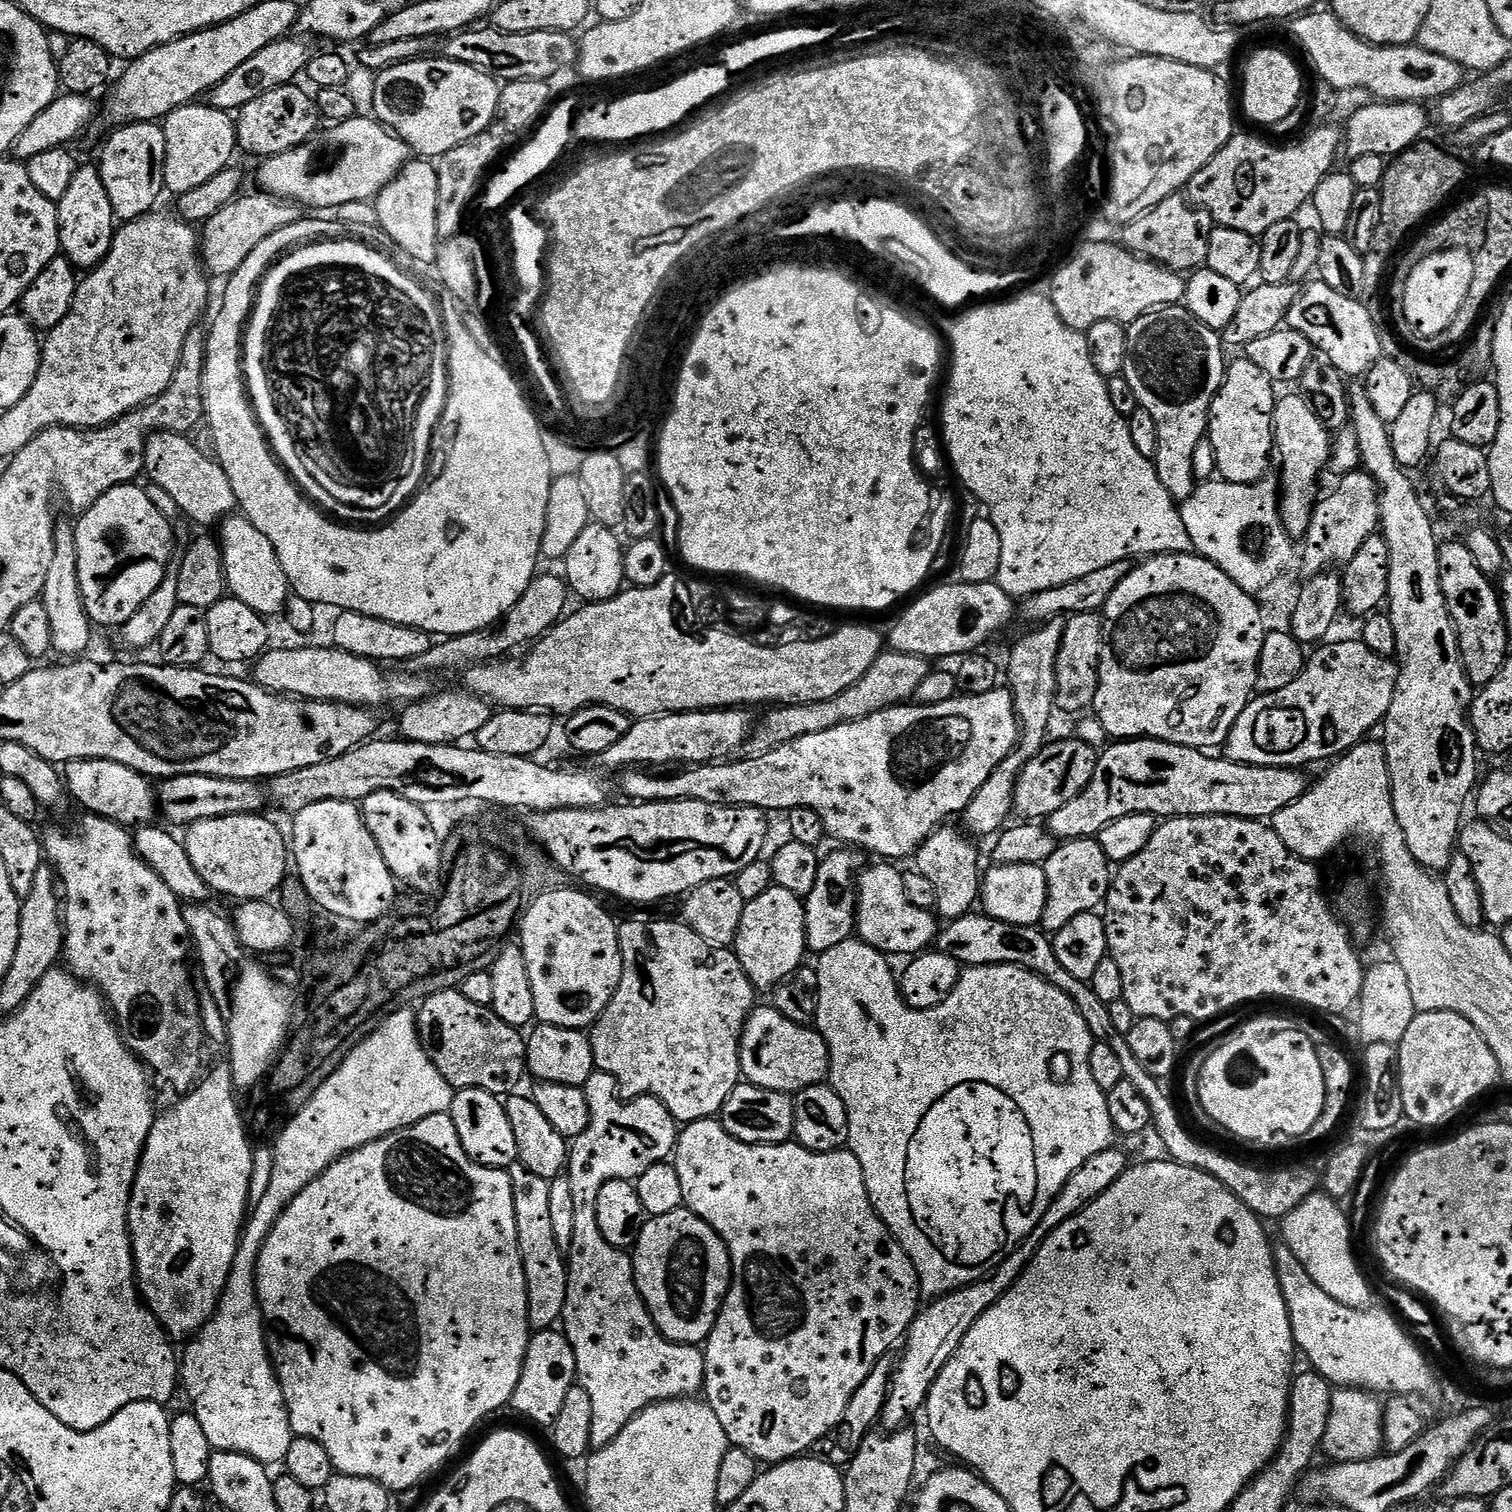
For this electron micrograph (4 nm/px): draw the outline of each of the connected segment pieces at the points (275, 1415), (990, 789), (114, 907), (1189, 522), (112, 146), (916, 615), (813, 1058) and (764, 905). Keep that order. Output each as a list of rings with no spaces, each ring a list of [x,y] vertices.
[[[411,1007],[400,1008],[383,1017],[376,1029],[344,1059],[342,1066],[338,1066],[338,1070],[334,1070],[334,1074],[330,1074],[330,1078],[322,1082],[322,1086],[308,1099],[304,1109],[295,1113],[296,1124],[285,1123],[279,1129],[275,1137],[276,1144],[274,1143],[274,1178],[270,1178],[270,1190],[266,1190],[266,1198],[262,1198],[262,1202],[251,1209],[244,1230],[240,1233],[238,1254],[234,1258],[234,1266],[230,1270],[224,1293],[220,1295],[220,1305],[216,1308],[215,1316],[196,1333],[184,1352],[182,1384],[188,1389],[194,1415],[198,1422],[202,1422],[202,1430],[206,1430],[206,1438],[210,1438],[213,1450],[246,1454],[259,1464],[280,1466],[283,1465],[286,1450],[290,1450],[290,1442],[294,1438],[286,1398],[282,1394],[280,1379],[276,1376],[270,1355],[270,1340],[266,1335],[260,1295],[256,1292],[256,1263],[260,1251],[265,1238],[286,1210],[286,1206],[290,1206],[290,1202],[298,1198],[300,1191],[310,1186],[310,1182],[314,1182],[314,1178],[318,1178],[335,1160],[340,1160],[346,1154],[378,1138],[389,1136],[391,1132],[414,1126],[422,1122],[422,1118],[448,1112],[452,1107],[453,1095],[450,1082],[446,1082],[446,1078],[438,1074],[434,1062],[430,1062],[426,1050],[420,1044],[416,1012]]]
[[[1055,616],[1047,620],[1045,624],[1037,624],[1025,636],[1016,640],[1016,645],[1008,652],[1008,668],[1006,664],[1006,684],[1014,698],[1016,717],[1020,723],[1020,740],[1016,749],[982,782],[982,790],[974,794],[974,798],[962,813],[963,827],[973,837],[995,837],[1009,823],[1008,815],[1013,815],[1014,790],[1022,770],[1034,754],[1044,749],[1049,743],[1047,738],[1047,726],[1053,708],[1056,707],[1056,687],[1058,686],[1058,654],[1062,650],[1062,634],[1064,633],[1065,617]]]
[[[91,814],[81,815],[80,825],[77,828],[56,828],[42,840],[42,852],[47,863],[51,864],[57,877],[59,887],[62,889],[62,919],[64,921],[64,950],[63,959],[68,959],[66,963],[67,971],[71,972],[77,980],[85,985],[91,986],[104,997],[107,1007],[110,1009],[116,1027],[120,1029],[120,1034],[124,1038],[124,1043],[128,1045],[145,1069],[151,1070],[164,1084],[169,1084],[176,1091],[176,1094],[184,1094],[189,1091],[201,1079],[200,1072],[200,1020],[196,1017],[196,1000],[192,997],[192,988],[188,985],[188,952],[190,956],[190,937],[182,901],[175,896],[158,878],[158,874],[150,865],[141,860],[136,852],[134,836],[123,824],[115,824],[113,820],[107,820],[101,816]]]
[[[1266,475],[1254,484],[1212,478],[1199,483],[1190,498],[1180,504],[1193,549],[1204,559],[1215,562],[1240,588],[1253,594],[1270,586],[1294,560],[1294,540],[1285,530],[1280,482],[1274,476]]]
[[[159,123],[125,124],[104,144],[100,152],[98,167],[102,186],[110,197],[110,206],[117,221],[127,222],[146,216],[157,207],[160,195],[165,195],[164,159],[166,158],[166,138]]]
[[[995,582],[990,584],[955,583],[940,584],[937,588],[930,589],[925,596],[917,595],[911,601],[913,604],[897,618],[896,625],[892,628],[892,633],[887,633],[886,640],[890,645],[891,651],[914,654],[925,658],[933,658],[932,656],[956,656],[955,658],[960,658],[965,654],[972,654],[977,650],[983,649],[980,647],[991,636],[998,635],[1011,622],[1012,612],[1014,616],[1014,600],[1013,597],[1006,594],[1006,590],[1000,588],[999,584]]]
[[[753,1007],[740,1035],[740,1071],[743,1079],[766,1090],[789,1094],[825,1083],[830,1070],[830,1054],[822,1034],[815,1027],[782,1018],[776,1008],[760,1007]]]
[[[774,886],[766,894],[747,901],[734,951],[753,988],[772,990],[785,983],[805,963],[808,952],[804,900],[790,894],[790,890]]]

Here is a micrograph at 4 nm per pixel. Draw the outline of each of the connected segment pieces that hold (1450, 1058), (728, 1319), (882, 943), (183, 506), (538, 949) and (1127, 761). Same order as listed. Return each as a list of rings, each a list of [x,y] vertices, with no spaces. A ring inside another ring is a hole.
[[[1417,1012],[1398,1045],[1396,1075],[1405,1117],[1420,1128],[1436,1128],[1472,1104],[1501,1079],[1494,1050],[1462,1014]]]
[[[713,1118],[710,1120],[699,1120],[693,1124],[685,1124],[679,1129],[674,1149],[674,1163],[678,1170],[678,1179],[682,1182],[683,1207],[693,1212],[698,1218],[702,1218],[720,1235],[722,1242],[728,1248],[730,1262],[732,1263],[732,1284],[728,1287],[728,1293],[724,1296],[724,1305],[720,1307],[720,1313],[714,1322],[714,1330],[709,1334],[702,1348],[704,1353],[703,1395],[706,1397],[708,1405],[714,1410],[714,1414],[718,1414],[718,1422],[722,1422],[722,1430],[726,1430],[726,1438],[731,1447],[742,1449],[743,1452],[750,1454],[764,1466],[781,1464],[783,1460],[799,1458],[811,1450],[814,1442],[818,1442],[818,1438],[830,1434],[830,1430],[834,1430],[839,1426],[842,1414],[846,1414],[846,1406],[850,1402],[850,1398],[854,1398],[854,1390],[858,1390],[858,1386],[862,1386],[862,1382],[866,1382],[866,1374],[870,1374],[870,1370],[874,1370],[874,1366],[883,1356],[887,1356],[893,1351],[892,1347],[896,1343],[897,1347],[905,1339],[908,1327],[912,1325],[913,1318],[922,1307],[922,1293],[920,1283],[918,1282],[918,1274],[914,1270],[914,1266],[910,1262],[906,1250],[902,1250],[900,1243],[892,1237],[890,1230],[884,1225],[882,1218],[874,1210],[874,1206],[870,1202],[870,1194],[866,1190],[866,1178],[862,1178],[862,1162],[858,1162],[858,1158],[854,1158],[854,1154],[850,1151],[811,1152],[802,1147],[801,1144],[795,1142],[786,1144],[743,1144],[742,1141],[734,1138],[720,1125],[719,1119]]]
[[[876,862],[873,868],[865,867],[861,871],[856,893],[855,935],[889,957],[912,958],[935,945],[937,917],[929,909],[914,906],[910,898],[906,898],[903,875],[901,869],[896,868],[899,867],[888,862]]]
[[[154,432],[146,442],[144,472],[153,484],[162,486],[170,498],[174,498],[179,515],[189,516],[196,524],[219,525],[226,516],[237,511],[236,495],[230,486],[230,478],[211,455],[191,444],[187,435],[179,432]]]
[[[565,886],[556,892],[542,894],[523,909],[522,919],[518,924],[518,943],[526,958],[530,990],[534,990],[536,1020],[540,1024],[577,1030],[591,1029],[614,998],[616,988],[620,985],[624,963],[620,953],[617,921],[612,921],[611,914],[595,900],[595,895],[584,892],[575,892],[571,886]]]
[[[1147,738],[1121,740],[1109,743],[1099,753],[1096,769],[1094,770],[1094,778],[1090,778],[1086,790],[1082,790],[1082,794],[1078,794],[1078,798],[1070,798],[1070,802],[1066,802],[1066,806],[1062,806],[1062,810],[1054,810],[1054,814],[1048,817],[1046,821],[1046,827],[1056,836],[1057,841],[1063,842],[1066,840],[1087,840],[1099,837],[1102,829],[1110,826],[1110,822],[1114,822],[1118,818],[1126,818],[1126,814],[1150,814],[1157,818],[1171,818],[1173,816],[1237,816],[1243,820],[1268,822],[1271,821],[1273,816],[1279,816],[1282,810],[1286,810],[1286,806],[1290,806],[1298,798],[1302,798],[1302,794],[1308,791],[1310,787],[1308,774],[1307,771],[1298,768],[1254,768],[1250,764],[1235,764],[1233,760],[1227,758],[1219,760],[1216,754],[1209,754],[1207,751],[1198,748],[1187,748],[1181,744],[1171,744],[1165,740],[1149,740]]]

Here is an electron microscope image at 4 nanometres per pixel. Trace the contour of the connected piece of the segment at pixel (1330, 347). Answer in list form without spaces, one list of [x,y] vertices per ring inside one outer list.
[[[1323,282],[1315,283],[1309,283],[1301,291],[1298,302],[1294,302],[1294,306],[1290,306],[1290,314],[1286,321],[1287,327],[1304,335],[1312,343],[1313,349],[1329,364],[1334,365],[1344,377],[1363,378],[1367,376],[1374,366],[1374,362],[1382,359],[1379,344],[1379,334],[1382,328],[1375,325],[1373,319],[1370,318],[1370,311],[1367,310],[1366,303],[1354,298],[1346,298],[1343,294],[1330,290],[1330,286],[1326,286]]]

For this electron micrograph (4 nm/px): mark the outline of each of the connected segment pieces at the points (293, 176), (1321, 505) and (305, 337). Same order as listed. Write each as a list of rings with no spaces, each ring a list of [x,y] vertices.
[[[357,114],[349,120],[333,123],[305,144],[300,144],[297,148],[291,148],[277,156],[267,157],[261,163],[264,165],[260,168],[259,187],[269,196],[281,196],[293,200],[308,210],[311,208],[335,210],[344,203],[375,201],[377,194],[386,187],[388,181],[408,163],[410,149],[407,142],[401,140],[395,132],[388,131],[379,120],[371,115],[368,116]]]
[[[1348,470],[1344,474],[1340,485],[1317,503],[1310,526],[1302,537],[1304,553],[1301,556],[1299,553],[1298,560],[1304,563],[1305,577],[1317,576],[1349,564],[1354,554],[1358,554],[1362,542],[1377,535],[1380,528],[1380,489],[1376,487],[1376,479],[1363,470]]]
[[[349,240],[312,242],[289,251],[269,268],[258,289],[244,334],[242,363],[252,407],[276,459],[297,485],[308,484],[307,491],[311,499],[318,502],[319,507],[331,513],[337,521],[351,522],[356,526],[375,525],[378,513],[390,505],[403,488],[408,490],[413,487],[415,466],[423,463],[427,457],[432,431],[444,412],[446,394],[442,387],[448,381],[448,349],[444,339],[444,322],[440,318],[434,296],[418,281],[411,280],[392,258],[373,248],[367,248],[365,244]]]

